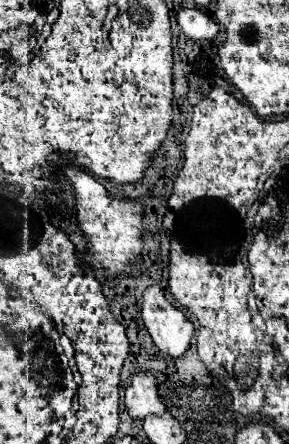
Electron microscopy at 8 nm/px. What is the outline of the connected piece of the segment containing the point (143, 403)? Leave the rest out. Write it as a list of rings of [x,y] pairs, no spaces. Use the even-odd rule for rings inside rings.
[[[134,371],[126,385],[126,407],[130,417],[144,419],[148,415],[164,413],[164,403],[160,401],[158,381],[150,371]]]

